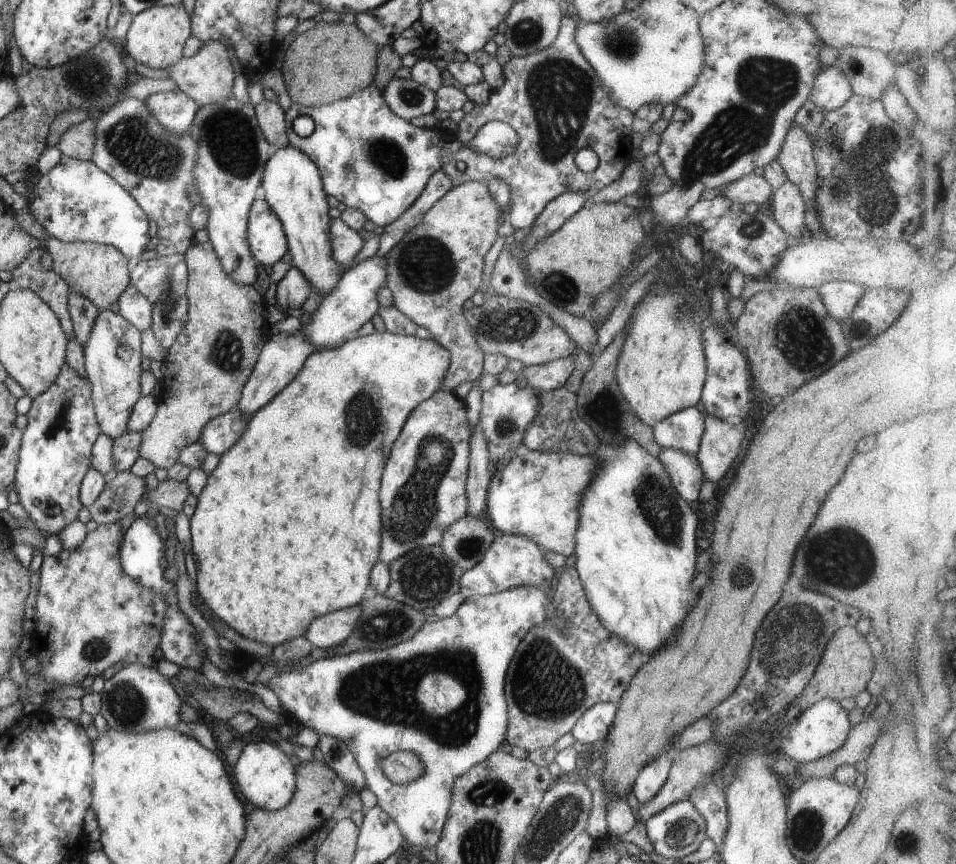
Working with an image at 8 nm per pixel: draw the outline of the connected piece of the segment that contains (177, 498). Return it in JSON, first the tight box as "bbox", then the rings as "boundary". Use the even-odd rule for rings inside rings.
{"bbox":[141,479,189,511],"boundary":[[[165,479],[159,481],[155,488],[145,487],[141,500],[145,500],[149,505],[166,506],[181,511],[188,495],[189,488],[186,481],[175,482],[175,480]]]}

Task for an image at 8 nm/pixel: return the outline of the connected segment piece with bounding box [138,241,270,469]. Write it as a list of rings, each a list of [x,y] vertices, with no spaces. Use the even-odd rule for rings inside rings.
[[[209,241],[194,242],[185,251],[184,259],[187,271],[187,322],[181,327],[162,360],[163,377],[157,380],[160,386],[157,410],[149,426],[142,430],[138,450],[138,456],[151,462],[155,469],[173,466],[178,461],[179,452],[187,444],[199,440],[199,432],[207,421],[230,411],[237,404],[239,392],[257,362],[261,346],[270,338],[270,324],[263,318],[263,310],[267,305],[263,295],[253,286],[239,286],[231,282],[231,278],[227,278],[227,274],[223,272]]]

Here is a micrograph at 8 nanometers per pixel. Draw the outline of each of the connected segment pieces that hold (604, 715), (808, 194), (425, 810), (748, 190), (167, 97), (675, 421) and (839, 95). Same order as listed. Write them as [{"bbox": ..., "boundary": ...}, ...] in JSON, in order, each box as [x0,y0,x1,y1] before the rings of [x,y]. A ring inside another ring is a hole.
[{"bbox":[570,702,617,745],"boundary":[[[613,702],[590,706],[570,730],[575,742],[579,745],[592,744],[595,740],[604,739],[611,728],[617,707]]]},{"bbox":[775,125,823,233],"boundary":[[[791,125],[775,160],[779,162],[788,181],[798,186],[802,194],[805,201],[804,226],[808,233],[823,233],[813,202],[815,190],[819,186],[813,150],[807,134],[799,126]]]},{"bbox":[266,586,563,848],"boundary":[[[518,586],[511,590],[504,590],[495,594],[478,595],[463,600],[459,607],[450,616],[435,620],[431,623],[423,623],[423,626],[411,638],[398,642],[393,646],[377,649],[377,650],[361,650],[353,651],[345,655],[333,655],[331,657],[323,657],[315,659],[311,664],[303,666],[303,668],[295,668],[286,672],[279,672],[277,676],[273,676],[266,687],[277,696],[277,700],[283,708],[283,717],[292,725],[300,725],[314,730],[318,735],[327,735],[341,742],[346,743],[349,752],[353,754],[359,770],[365,776],[365,788],[369,789],[376,798],[376,805],[391,818],[399,828],[405,845],[417,846],[417,848],[431,848],[435,846],[447,818],[449,804],[451,804],[451,784],[455,782],[455,778],[459,778],[460,774],[467,772],[471,766],[475,766],[478,762],[485,760],[491,752],[495,752],[502,742],[505,741],[505,729],[507,728],[507,704],[505,702],[505,675],[509,666],[511,657],[513,656],[516,646],[525,633],[538,624],[555,624],[557,630],[563,630],[559,618],[555,618],[555,608],[551,601],[547,599],[546,592],[533,588],[533,586]],[[393,751],[414,752],[415,756],[424,764],[423,774],[408,782],[399,785],[391,782],[381,770],[381,759],[385,758]]]},{"bbox":[721,173,773,208],"boundary":[[[749,173],[735,182],[730,182],[723,186],[721,194],[729,202],[739,202],[739,204],[754,204],[766,208],[771,198],[773,188],[765,182],[765,178]]]},{"bbox":[144,90,198,134],"boundary":[[[181,90],[152,93],[144,98],[149,114],[171,134],[185,134],[198,104]]]},{"bbox":[652,406,705,454],"boundary":[[[695,406],[683,408],[654,424],[652,435],[659,448],[696,454],[705,430],[705,417]]]},{"bbox":[808,66,851,113],"boundary":[[[835,66],[822,67],[813,80],[808,100],[826,113],[839,108],[851,95],[847,78]]]}]

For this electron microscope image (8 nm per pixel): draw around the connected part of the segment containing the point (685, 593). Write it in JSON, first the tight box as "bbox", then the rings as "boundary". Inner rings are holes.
{"bbox":[575,438,697,660],"boundary":[[[633,438],[625,440],[621,448],[599,442],[593,450],[593,458],[597,460],[595,474],[587,488],[581,494],[577,514],[579,520],[575,529],[575,562],[583,586],[585,598],[601,626],[609,634],[615,634],[627,646],[639,650],[646,660],[667,646],[669,634],[681,624],[685,612],[695,604],[695,596],[689,590],[689,582],[693,578],[695,564],[695,532],[697,520],[691,512],[689,504],[675,494],[673,482],[665,472],[663,464],[645,452]]]}

